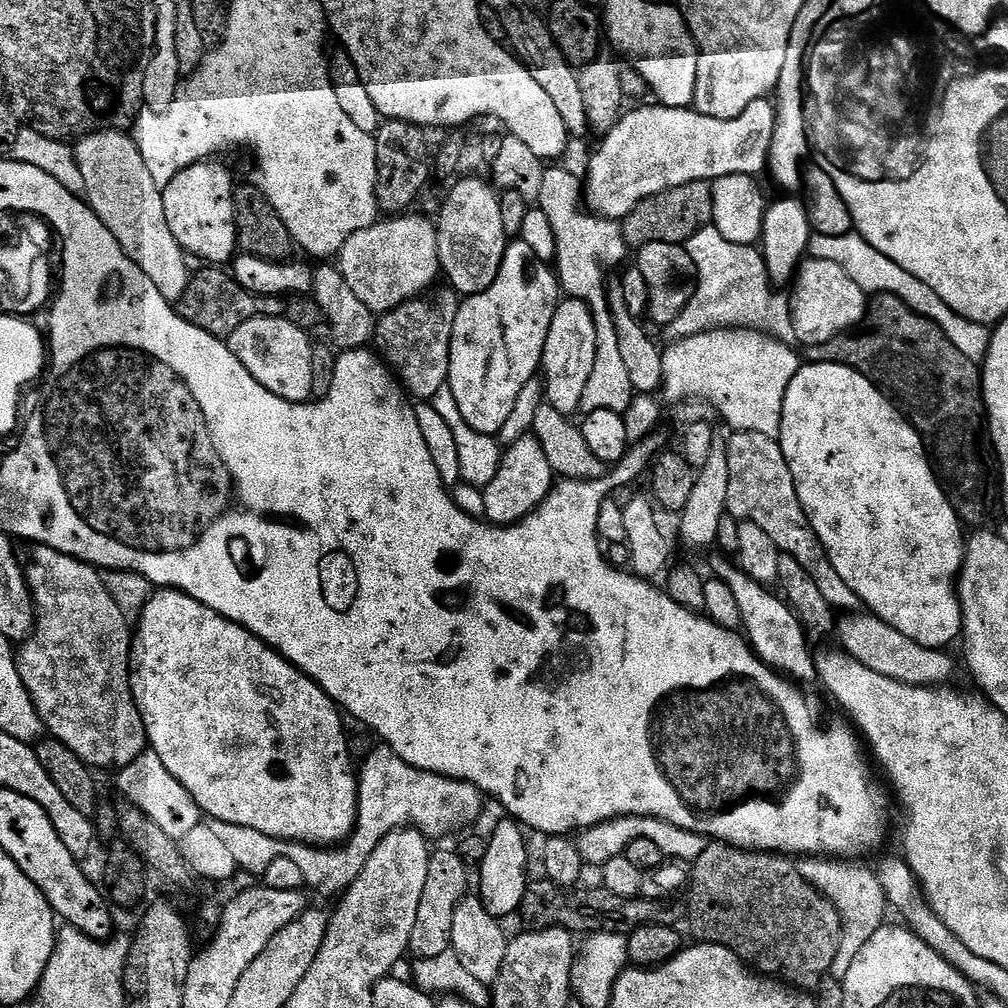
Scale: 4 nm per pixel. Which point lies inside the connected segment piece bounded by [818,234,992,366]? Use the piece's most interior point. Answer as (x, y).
(875, 274)

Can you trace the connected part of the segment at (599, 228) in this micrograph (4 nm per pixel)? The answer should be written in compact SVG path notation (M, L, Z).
M545 167L537 207L550 221L554 232L556 258L554 268L561 291L573 300L582 300L589 309L598 310L604 304L602 266L616 266L628 252L623 229L613 220L602 219L581 206L582 182L564 168Z

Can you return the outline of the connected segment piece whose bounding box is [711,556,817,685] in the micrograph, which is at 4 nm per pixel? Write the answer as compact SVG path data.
M714 557L711 575L725 583L733 592L738 613L741 615L743 635L752 651L756 653L756 657L773 672L779 672L781 676L791 678L801 685L808 684L811 680L815 681L816 661L813 652L808 650L808 642L804 638L806 630L783 599L775 591L749 578L731 559Z

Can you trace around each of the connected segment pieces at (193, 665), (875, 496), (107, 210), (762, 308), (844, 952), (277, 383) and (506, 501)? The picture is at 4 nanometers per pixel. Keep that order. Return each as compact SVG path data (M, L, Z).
M176 588L153 591L140 609L138 619L140 621L134 624L128 649L128 689L132 691L132 701L144 724L147 747L158 758L162 758L162 766L166 766L166 770L170 770L170 774L174 774L174 778L186 786L190 798L194 798L201 813L208 820L230 822L230 826L246 826L275 840L290 840L313 846L336 846L345 841L356 824L358 776L348 757L348 740L344 737L344 724L340 721L342 712L338 705L305 672L299 672L270 645L263 644L254 633L222 618L214 610L202 606L202 602Z
M808 362L796 371L790 386L786 390L786 398L782 402L780 414L778 443L788 463L788 469L792 475L800 504L804 507L804 515L807 516L809 524L812 525L812 533L819 540L820 547L823 548L825 557L838 574L838 578L842 578L842 582L846 582L846 586L850 586L850 590L859 598L861 605L871 615L877 616L879 620L890 626L894 626L894 630L906 634L906 638L918 642L918 646L944 650L949 647L947 644L952 644L955 640L957 643L962 636L958 577L960 567L964 565L966 532L963 532L965 529L962 527L960 517L950 506L940 481L936 479L936 474L932 471L929 453L904 413L892 405L862 373L855 372L852 368L847 368L841 364Z
M97 130L87 133L75 141L74 151L78 170L82 174L83 199L99 220L114 234L118 246L130 257L135 264L150 278L150 282L162 294L162 298L169 302L180 300L186 290L190 279L188 272L189 257L183 248L170 234L170 226L166 226L166 216L164 214L164 197L162 190L150 178L150 170L146 170L146 162L142 162L142 154L138 150L135 139L131 135L120 130Z
M705 226L687 240L686 249L692 260L695 284L682 314L678 314L673 324L667 325L666 332L672 335L673 341L713 332L716 328L749 328L765 332L775 340L789 339L790 324L787 319L780 320L780 308L776 305L764 253L759 247L726 242L715 226Z
M816 858L806 868L813 886L832 904L836 915L840 917L842 935L840 951L836 954L835 967L843 970L856 957L858 950L885 923L886 901L884 891L876 881L875 871L871 867L859 868L856 862L841 862L836 858Z
M283 315L252 316L234 329L227 337L229 350L246 366L248 373L270 394L286 398L291 404L303 404L313 395L312 390L312 349L309 333L294 326Z
M535 435L519 436L503 449L493 481L482 489L487 523L501 526L517 524L523 516L529 516L548 497L548 491L551 490L553 483L552 467L549 466Z

